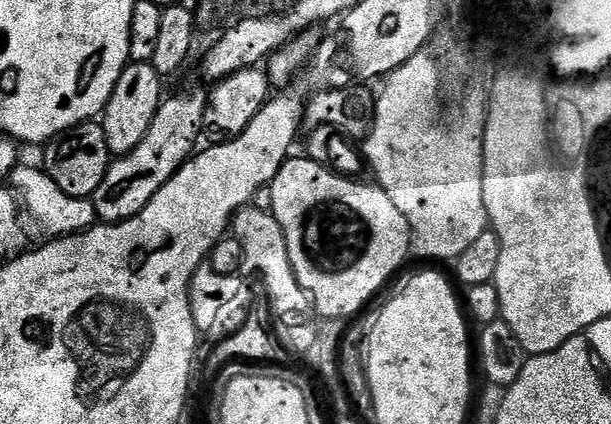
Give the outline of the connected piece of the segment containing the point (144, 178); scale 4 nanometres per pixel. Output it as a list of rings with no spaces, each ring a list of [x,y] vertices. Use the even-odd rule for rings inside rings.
[[[205,92],[178,93],[163,100],[162,106],[156,111],[156,119],[152,119],[152,127],[148,127],[148,135],[140,139],[140,144],[131,153],[111,160],[100,187],[96,187],[92,200],[94,215],[99,222],[127,221],[148,207],[152,195],[156,195],[156,191],[160,191],[160,187],[164,187],[164,183],[176,175],[178,168],[194,156],[194,144],[198,136],[204,133],[207,104]]]

